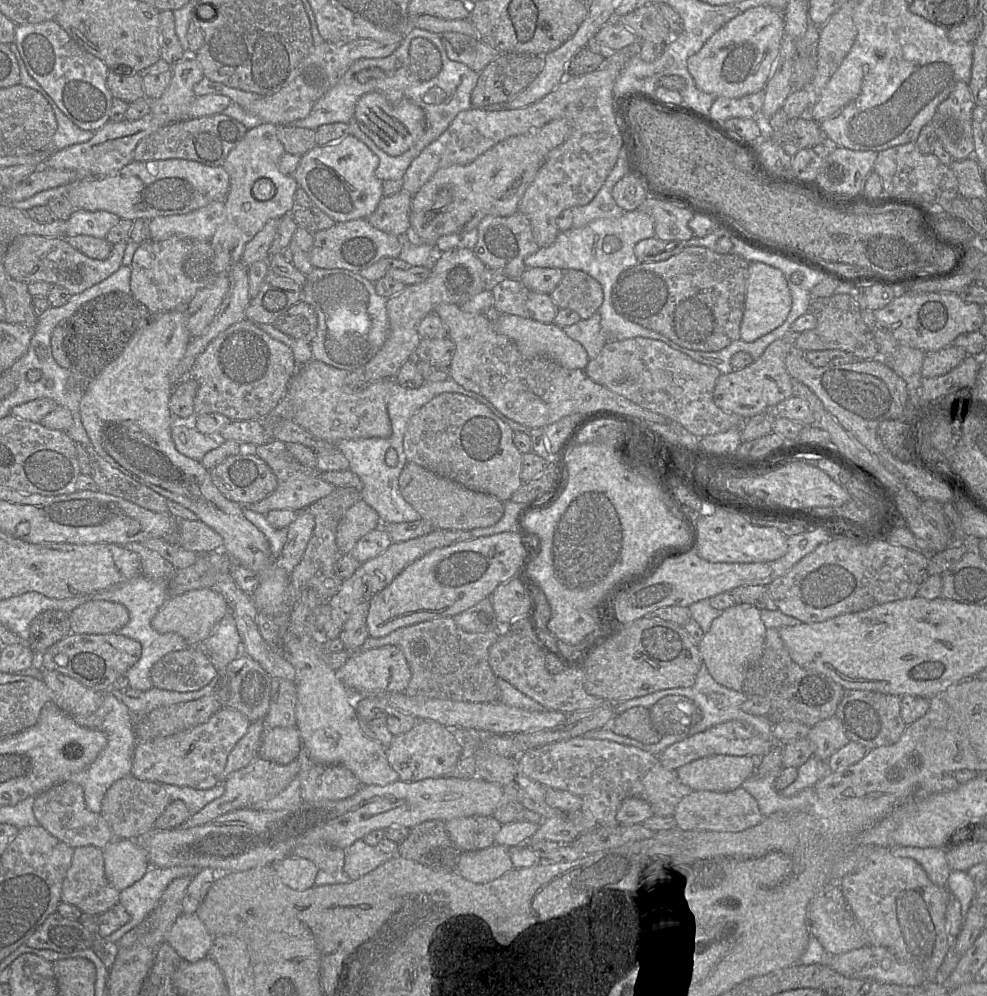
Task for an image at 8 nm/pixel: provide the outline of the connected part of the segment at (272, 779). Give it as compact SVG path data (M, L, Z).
M257 756L246 767L231 773L224 781L224 794L208 803L199 812L192 814L182 827L200 826L231 811L253 809L256 804L268 801L284 791L296 778L299 770L300 764L297 760L287 765L282 765Z

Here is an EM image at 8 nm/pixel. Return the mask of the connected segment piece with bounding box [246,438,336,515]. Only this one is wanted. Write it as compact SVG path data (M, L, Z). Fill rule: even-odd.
M276 439L253 448L253 453L262 459L271 469L277 479L277 487L263 500L250 504L250 510L266 515L271 510L288 509L298 512L307 509L312 503L327 496L336 488L322 479L321 473L316 467L306 467L300 464L287 450L286 444Z

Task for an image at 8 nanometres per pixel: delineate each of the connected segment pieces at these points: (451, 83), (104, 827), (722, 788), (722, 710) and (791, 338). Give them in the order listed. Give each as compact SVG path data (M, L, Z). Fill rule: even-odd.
M411 27L407 34L405 35L405 37L402 39L402 41L399 43L399 46L397 47L397 49L393 52L393 54L387 56L387 57L384 57L384 58L361 58L361 59L358 59L356 60L353 64L352 64L352 67L353 67L353 79L356 79L357 83L358 84L368 84L368 86L370 85L376 85L376 91L377 92L386 92L387 96L389 98L391 98L391 101L393 103L399 103L401 102L402 100L408 100L409 102L419 106L423 111L424 111L424 114L425 114L425 127L424 127L424 131L422 133L422 135L420 136L420 138L416 141L416 143L408 150L406 151L405 153L403 153L402 155L400 156L390 156L388 154L386 154L384 151L382 151L379 147L377 147L375 145L375 143L366 135L364 134L358 124L355 122L354 120L354 117L353 117L353 120L351 122L349 122L349 127L350 127L350 134L353 135L354 137L356 137L357 139L359 139L361 142L363 142L379 159L379 164L378 164L378 167L376 168L375 170L375 176L380 179L381 181L384 181L384 180L396 180L396 181L399 181L401 182L405 172L407 171L409 165L411 164L411 162L421 153L421 151L426 147L428 146L431 142L433 142L434 140L436 140L448 127L449 125L451 124L451 122L453 121L453 119L456 117L456 115L463 111L463 110L467 110L469 108L472 107L471 105L471 94L472 94L472 91L474 89L474 87L476 86L477 84L477 80L478 80L478 77L479 77L479 72L475 72L473 70L471 70L468 66L466 66L465 64L463 63L460 63L460 62L457 62L457 61L453 61L451 60L447 54L446 54L446 51L441 43L441 40L440 40L440 34L437 34L437 33L434 33L434 32L430 32L430 31L427 31L427 30L423 30L423 29L419 29L419 28L415 28L415 27ZM415 38L424 38L424 39L427 39L428 41L430 41L434 46L435 48L438 50L438 52L440 53L440 56L441 56L441 60L442 60L442 68L441 68L441 71L438 73L437 76L435 76L434 78L432 79L429 79L429 80L421 80L419 79L417 76L414 75L414 73L411 71L410 69L410 59L409 59L409 48L410 48L410 44L411 42L415 39ZM363 72L373 72L374 73L374 77L371 78L371 75L367 75L367 76L361 76L359 77L359 79L357 79L356 75L358 75L357 73L363 73Z
M71 780L56 784L38 794L33 812L43 828L72 848L94 846L103 849L114 839L112 830L102 815L87 808L82 787Z
M715 755L676 770L680 781L693 791L729 792L738 789L754 773L760 757Z
M702 662L701 667L696 675L696 680L692 686L689 687L679 687L679 688L670 688L661 691L657 691L645 696L633 698L619 704L610 704L615 706L616 713L620 713L635 707L642 706L647 709L650 709L657 701L661 698L668 695L682 695L692 699L697 707L700 709L700 719L693 726L690 732L690 736L699 732L703 732L715 725L729 722L729 721L740 721L743 724L746 724L752 728L755 732L761 735L764 739L768 740L771 743L771 747L775 745L775 740L772 733L772 724L768 720L767 716L756 716L748 714L741 709L742 703L746 700L747 695L742 691L736 691L729 689L719 683L717 683L712 676L710 675L707 666Z
M790 328L786 336L771 343L750 365L728 374L721 374L713 392L715 404L728 413L748 419L766 410L774 410L780 402L793 396L793 378L786 368L785 360L794 350L796 335L799 334L791 333Z

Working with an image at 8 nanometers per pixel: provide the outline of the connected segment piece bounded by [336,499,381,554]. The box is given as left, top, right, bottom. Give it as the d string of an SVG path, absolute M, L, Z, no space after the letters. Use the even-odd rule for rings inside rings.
M359 499L341 519L336 532L336 544L342 554L350 553L357 541L380 526L377 512L365 501Z

